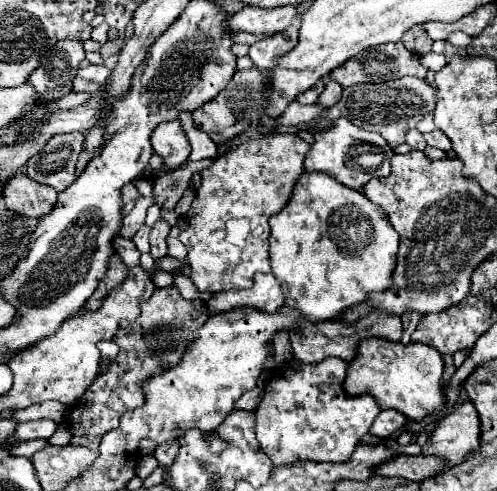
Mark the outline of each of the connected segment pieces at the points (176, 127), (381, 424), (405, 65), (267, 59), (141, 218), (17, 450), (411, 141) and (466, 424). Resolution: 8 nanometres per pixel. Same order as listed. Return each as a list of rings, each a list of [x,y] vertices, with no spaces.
[[[166,121],[164,125],[158,125],[152,133],[152,147],[154,153],[162,157],[162,165],[170,171],[180,169],[190,155],[190,143],[180,127],[180,121]]]
[[[388,409],[388,411],[382,411],[378,417],[376,417],[376,421],[374,421],[374,425],[372,425],[372,435],[376,435],[376,437],[390,437],[394,431],[398,431],[402,425],[406,423],[406,417],[400,413],[400,411],[396,411],[396,409]]]
[[[386,43],[386,45],[378,45],[378,47],[372,47],[372,49],[360,51],[356,57],[348,59],[344,65],[334,69],[330,79],[338,81],[342,87],[350,87],[350,85],[356,85],[356,83],[384,83],[384,81],[406,77],[406,75],[426,79],[426,73],[428,73],[428,69],[420,63],[418,55],[408,51],[402,43]]]
[[[294,23],[288,29],[276,33],[276,37],[268,37],[268,39],[254,43],[248,55],[260,71],[268,71],[272,69],[276,57],[288,53],[296,45],[296,37],[298,37],[298,25]]]
[[[140,197],[137,200],[134,209],[123,217],[122,229],[119,235],[125,239],[132,239],[141,225],[145,222],[147,209],[153,204],[153,197]]]
[[[34,439],[34,441],[22,441],[22,443],[16,443],[12,447],[12,455],[22,455],[22,457],[28,457],[32,459],[32,455],[40,449],[48,447],[48,439]]]
[[[410,129],[406,133],[406,143],[412,147],[412,149],[418,149],[418,151],[424,151],[426,149],[426,141],[422,137],[422,133],[418,129]]]
[[[466,399],[452,413],[442,417],[434,435],[422,447],[424,455],[440,455],[450,465],[458,465],[466,455],[480,449],[480,419],[474,403]]]

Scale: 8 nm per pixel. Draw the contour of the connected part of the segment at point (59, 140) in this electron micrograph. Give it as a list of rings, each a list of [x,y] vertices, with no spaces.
[[[78,131],[52,137],[36,157],[28,159],[26,175],[36,183],[44,183],[54,187],[56,191],[64,191],[76,179],[76,161],[82,151],[82,145],[84,145],[84,133],[78,133]]]

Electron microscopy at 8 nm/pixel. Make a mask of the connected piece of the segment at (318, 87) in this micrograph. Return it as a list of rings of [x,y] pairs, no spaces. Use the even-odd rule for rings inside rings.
[[[318,81],[312,89],[300,93],[300,97],[296,97],[296,101],[298,101],[300,105],[312,105],[312,103],[318,101],[318,95],[322,93],[322,89],[324,89],[324,81]]]

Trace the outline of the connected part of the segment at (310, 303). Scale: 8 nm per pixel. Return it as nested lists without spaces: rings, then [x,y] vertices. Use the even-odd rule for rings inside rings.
[[[304,171],[284,209],[270,219],[270,263],[282,285],[284,303],[314,323],[336,319],[344,309],[364,301],[370,291],[388,289],[396,253],[398,233],[384,209],[326,173]]]

